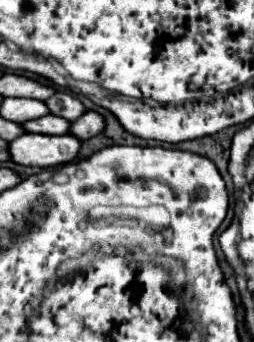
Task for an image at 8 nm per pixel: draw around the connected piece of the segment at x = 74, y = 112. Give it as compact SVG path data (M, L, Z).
M58 91L56 95L52 95L46 105L50 107L50 113L52 115L60 115L68 121L76 121L84 111L86 107L82 105L82 101L70 93L64 93L64 91Z

